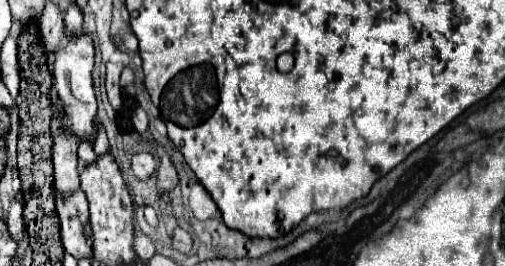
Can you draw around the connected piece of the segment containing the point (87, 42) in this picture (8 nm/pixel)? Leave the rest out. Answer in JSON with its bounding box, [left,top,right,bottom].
[54,31,96,139]

